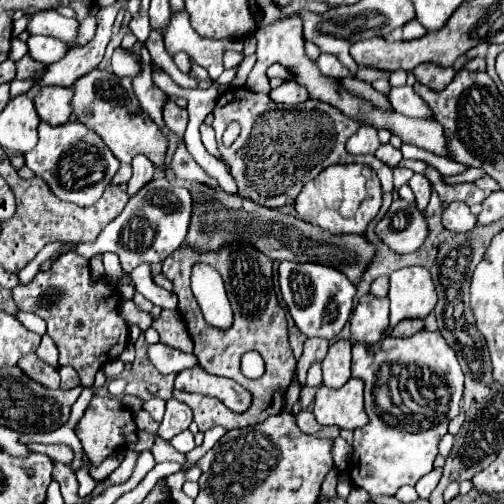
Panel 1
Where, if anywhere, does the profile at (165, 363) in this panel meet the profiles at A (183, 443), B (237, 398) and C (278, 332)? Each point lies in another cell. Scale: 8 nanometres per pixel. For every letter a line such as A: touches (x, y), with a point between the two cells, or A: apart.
A: apart
B: touches (186, 368)
C: touches (196, 357)

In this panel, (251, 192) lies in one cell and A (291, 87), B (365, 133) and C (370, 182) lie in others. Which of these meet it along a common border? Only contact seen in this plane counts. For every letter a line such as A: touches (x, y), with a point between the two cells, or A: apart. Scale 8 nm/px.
A: touches (284, 103)
B: touches (352, 152)
C: touches (344, 163)

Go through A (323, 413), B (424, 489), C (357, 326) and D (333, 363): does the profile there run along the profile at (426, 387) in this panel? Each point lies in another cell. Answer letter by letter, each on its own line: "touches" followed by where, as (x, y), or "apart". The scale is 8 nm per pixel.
A: touches (363, 402)
B: touches (422, 476)
C: touches (366, 343)
D: touches (350, 359)

